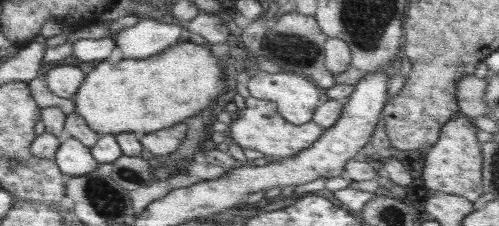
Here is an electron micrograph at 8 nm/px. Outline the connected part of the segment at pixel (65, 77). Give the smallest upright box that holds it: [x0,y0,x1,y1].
[45,65,85,99]

